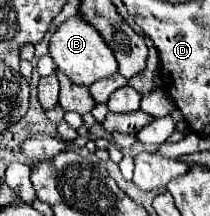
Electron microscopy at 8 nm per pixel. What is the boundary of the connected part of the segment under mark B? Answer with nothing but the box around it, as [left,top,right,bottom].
[50,16,118,86]

